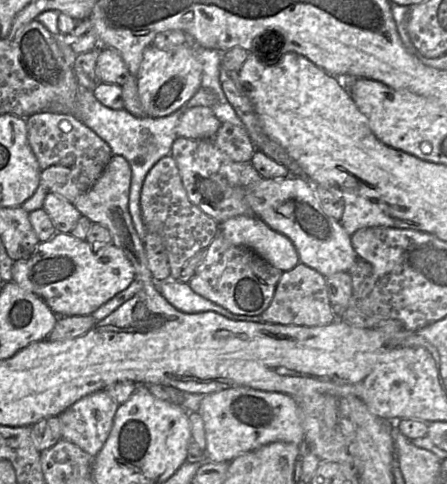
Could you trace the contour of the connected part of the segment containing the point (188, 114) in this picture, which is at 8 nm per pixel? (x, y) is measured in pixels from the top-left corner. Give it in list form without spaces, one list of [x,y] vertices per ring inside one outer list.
[[[195,106],[182,114],[176,133],[178,137],[208,139],[214,137],[221,125],[209,107]]]

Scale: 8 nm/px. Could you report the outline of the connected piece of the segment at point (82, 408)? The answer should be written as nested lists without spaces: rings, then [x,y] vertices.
[[[106,390],[82,397],[58,415],[62,438],[94,458],[109,436],[118,406]]]

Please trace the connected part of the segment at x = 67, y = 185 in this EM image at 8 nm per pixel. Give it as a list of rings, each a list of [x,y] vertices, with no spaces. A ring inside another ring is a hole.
[[[39,112],[25,119],[28,143],[40,167],[40,182],[45,184],[49,192],[73,203],[79,196],[90,190],[103,174],[113,155],[110,147],[85,124],[71,115]]]

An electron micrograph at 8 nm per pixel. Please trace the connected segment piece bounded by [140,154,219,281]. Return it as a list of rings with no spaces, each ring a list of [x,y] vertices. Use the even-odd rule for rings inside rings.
[[[172,155],[160,159],[148,172],[140,196],[143,224],[149,233],[159,235],[166,248],[171,280],[178,280],[184,264],[200,250],[206,249],[219,233],[219,223],[189,199]]]

